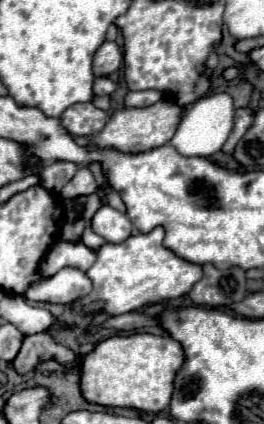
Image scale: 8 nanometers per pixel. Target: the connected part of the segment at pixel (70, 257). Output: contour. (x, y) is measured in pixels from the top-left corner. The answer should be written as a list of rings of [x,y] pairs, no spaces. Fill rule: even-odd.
[[[56,241],[49,247],[49,253],[45,253],[41,263],[41,275],[51,277],[63,267],[77,267],[81,271],[87,271],[97,258],[97,252],[89,249],[81,241]]]

